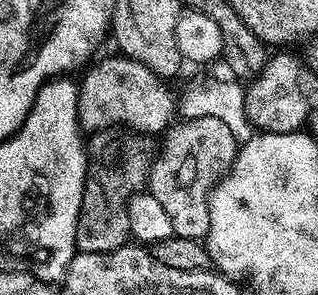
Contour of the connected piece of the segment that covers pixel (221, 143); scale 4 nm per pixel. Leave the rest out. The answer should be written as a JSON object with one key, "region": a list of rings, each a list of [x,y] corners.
{"region":[[[213,116],[176,121],[162,135],[155,163],[151,166],[149,193],[165,208],[165,216],[169,216],[173,224],[174,237],[206,239],[211,192],[235,163],[236,153],[237,135],[224,121]]]}

